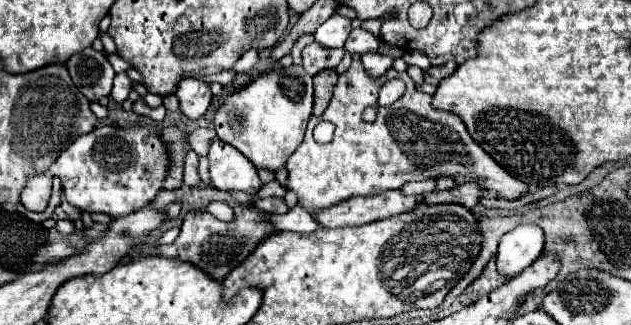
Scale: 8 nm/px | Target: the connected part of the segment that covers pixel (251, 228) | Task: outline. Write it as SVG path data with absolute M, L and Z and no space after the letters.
M236 206L234 214L236 218L232 222L220 222L206 210L190 210L184 216L180 236L168 246L158 246L158 254L196 262L196 266L202 266L214 278L224 280L226 274L236 268L248 256L248 252L252 252L252 248L256 248L260 238L274 232L274 228L266 222L266 214L254 206Z

